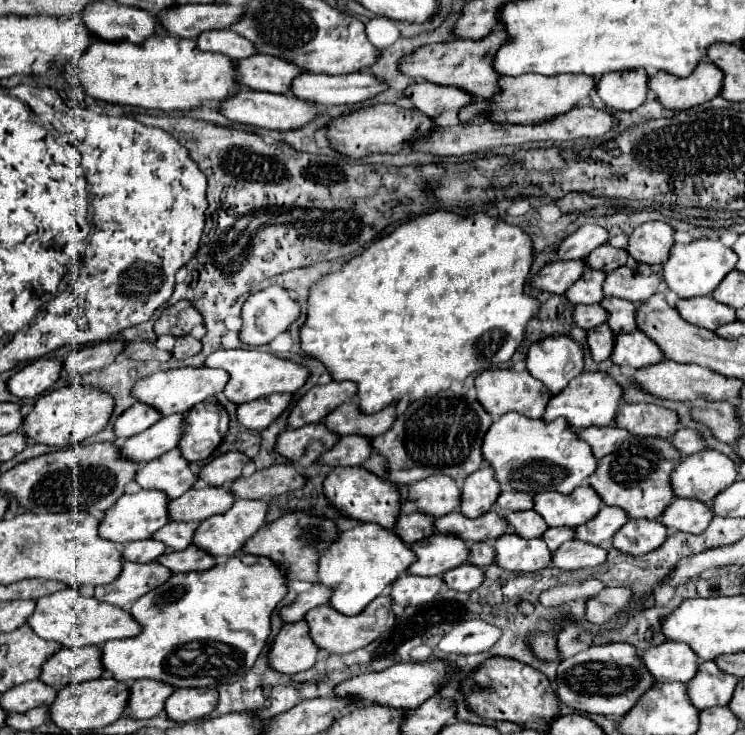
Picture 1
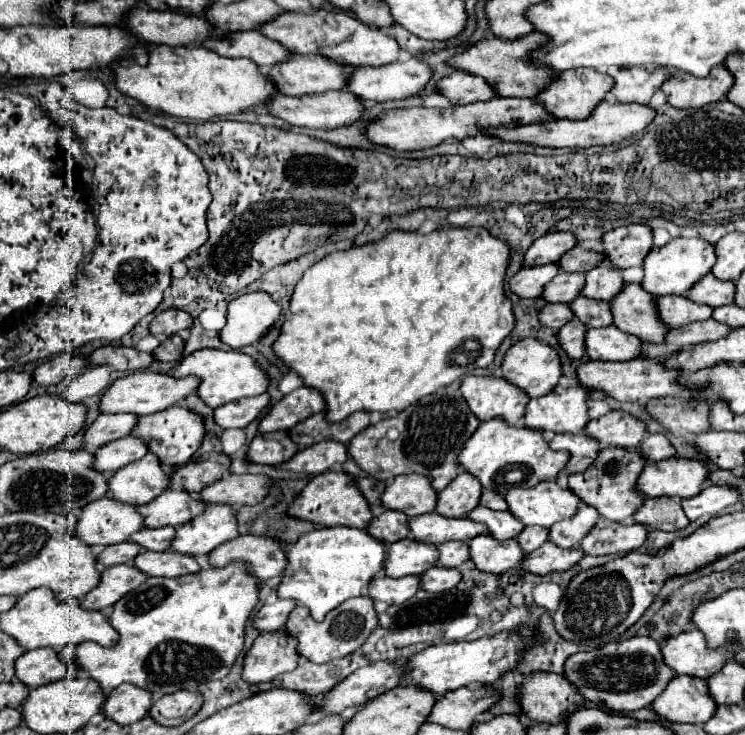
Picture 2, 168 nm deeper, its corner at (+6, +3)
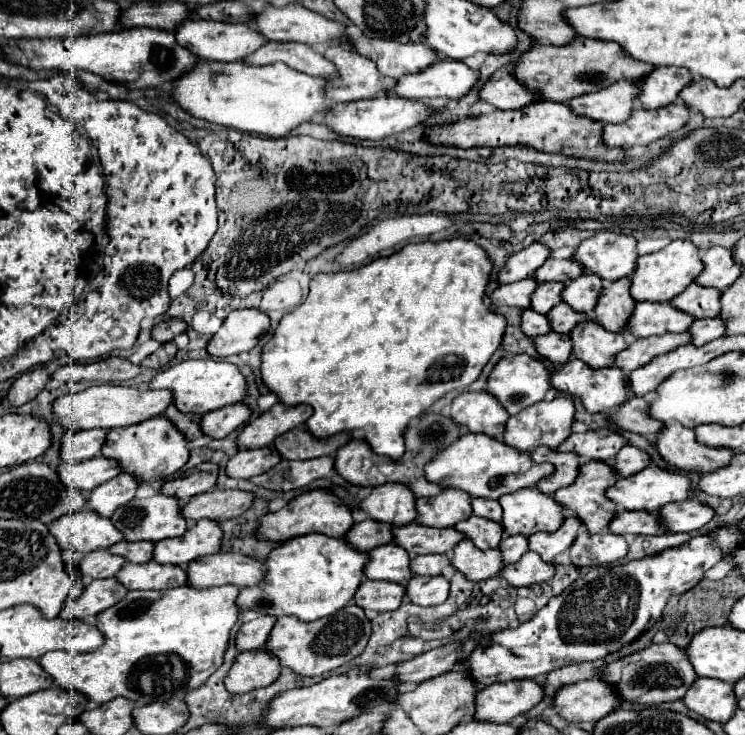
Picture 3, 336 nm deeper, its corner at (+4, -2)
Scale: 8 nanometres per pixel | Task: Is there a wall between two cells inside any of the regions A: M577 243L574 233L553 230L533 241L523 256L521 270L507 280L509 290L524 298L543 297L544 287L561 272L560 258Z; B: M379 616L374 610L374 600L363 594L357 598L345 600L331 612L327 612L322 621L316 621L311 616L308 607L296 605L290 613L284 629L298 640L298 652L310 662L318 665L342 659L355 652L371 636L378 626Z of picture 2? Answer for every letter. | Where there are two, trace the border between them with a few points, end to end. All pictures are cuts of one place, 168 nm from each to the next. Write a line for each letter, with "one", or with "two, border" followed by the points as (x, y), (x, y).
A: two, border (558, 263), (550, 262), (522, 267)
B: one

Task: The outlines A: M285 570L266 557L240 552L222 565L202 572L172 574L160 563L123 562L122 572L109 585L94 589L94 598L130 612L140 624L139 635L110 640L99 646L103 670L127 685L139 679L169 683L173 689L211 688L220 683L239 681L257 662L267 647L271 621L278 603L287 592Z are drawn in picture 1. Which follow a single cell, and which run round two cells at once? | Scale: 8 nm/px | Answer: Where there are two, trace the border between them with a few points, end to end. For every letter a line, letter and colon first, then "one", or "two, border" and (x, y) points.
A: two, border (173, 574), (160, 585), (152, 590), (148, 590), (139, 597), (129, 610)

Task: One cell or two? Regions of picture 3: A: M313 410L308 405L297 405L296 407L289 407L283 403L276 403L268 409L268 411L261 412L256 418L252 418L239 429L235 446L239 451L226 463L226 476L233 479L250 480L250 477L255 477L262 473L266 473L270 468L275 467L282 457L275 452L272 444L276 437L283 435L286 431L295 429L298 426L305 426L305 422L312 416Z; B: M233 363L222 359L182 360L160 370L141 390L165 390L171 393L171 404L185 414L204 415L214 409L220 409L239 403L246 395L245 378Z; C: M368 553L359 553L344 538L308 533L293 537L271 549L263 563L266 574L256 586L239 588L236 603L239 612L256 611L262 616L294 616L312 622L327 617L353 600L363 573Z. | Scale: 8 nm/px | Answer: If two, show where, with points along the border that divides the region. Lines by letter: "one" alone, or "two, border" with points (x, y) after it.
A: two, border (271, 445), (252, 449), (241, 448), (239, 450)
B: one
C: one

